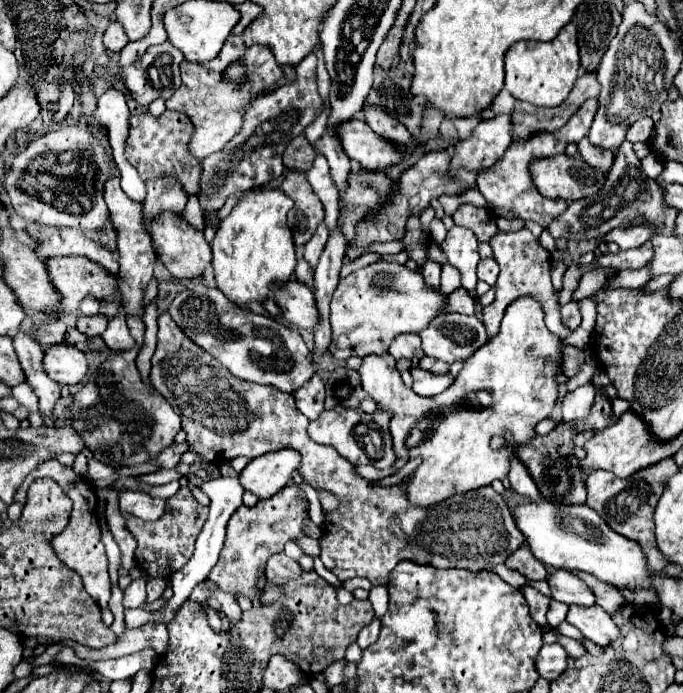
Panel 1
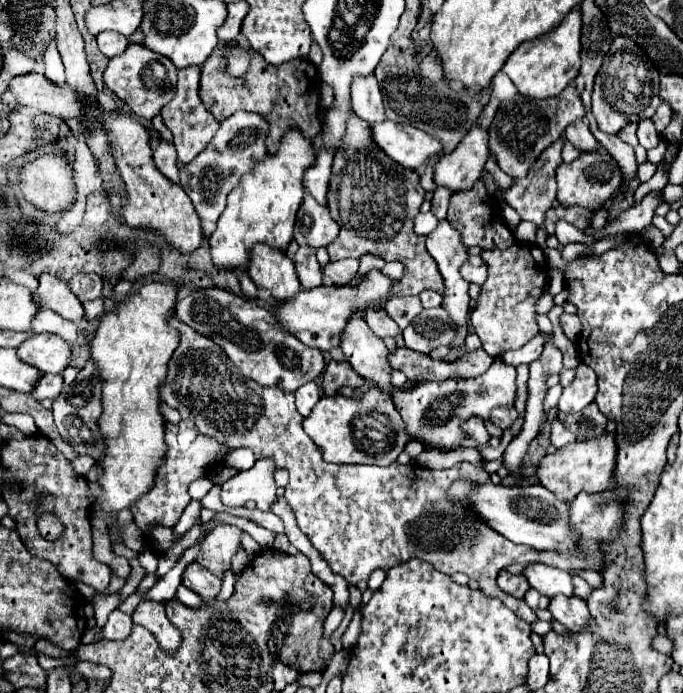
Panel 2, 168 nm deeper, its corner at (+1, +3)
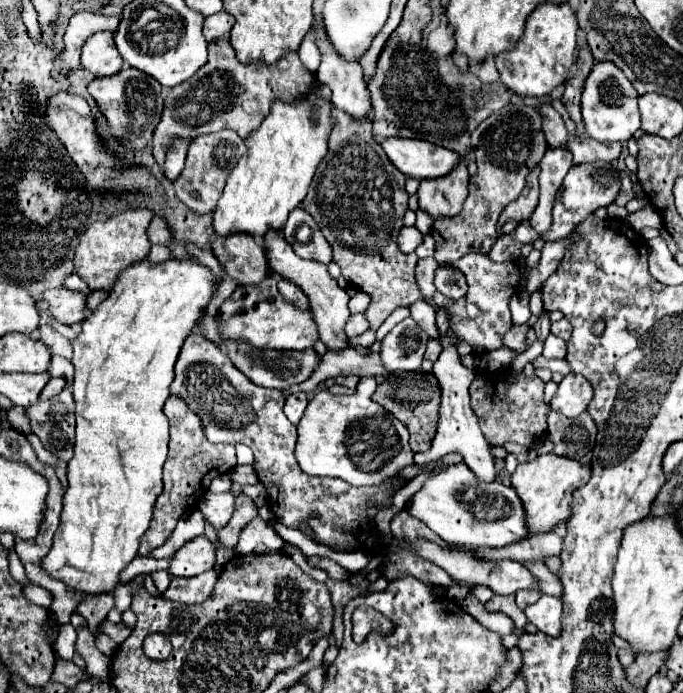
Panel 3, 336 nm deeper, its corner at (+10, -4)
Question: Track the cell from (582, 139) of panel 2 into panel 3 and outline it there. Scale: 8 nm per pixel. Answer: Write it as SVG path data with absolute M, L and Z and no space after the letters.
M540 105L536 107L542 117L544 117L544 123L542 123L542 129L546 133L546 141L548 145L552 147L566 147L570 135L566 131L566 123L562 119L562 115L558 111L554 111L550 105Z

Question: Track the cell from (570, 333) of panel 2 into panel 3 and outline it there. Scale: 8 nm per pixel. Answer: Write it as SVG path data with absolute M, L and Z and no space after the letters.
M560 319L560 321L552 323L552 329L550 329L550 333L554 333L556 337L562 337L564 341L568 341L568 339L570 339L570 335L572 335L570 321L568 321L568 319Z

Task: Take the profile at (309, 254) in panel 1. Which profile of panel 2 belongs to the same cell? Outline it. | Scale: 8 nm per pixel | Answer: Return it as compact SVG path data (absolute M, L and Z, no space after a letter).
M299 248L293 256L297 278L305 290L321 286L323 284L323 270L321 264L315 258L315 250L311 248Z

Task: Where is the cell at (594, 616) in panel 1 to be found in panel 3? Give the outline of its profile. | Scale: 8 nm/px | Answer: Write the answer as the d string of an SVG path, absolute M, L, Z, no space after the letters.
M542 595L534 605L524 609L530 623L534 623L546 635L562 633L562 601L558 597Z

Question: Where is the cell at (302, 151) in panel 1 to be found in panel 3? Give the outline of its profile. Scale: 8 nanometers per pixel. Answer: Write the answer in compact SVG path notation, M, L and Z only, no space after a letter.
M216 39L208 45L208 63L198 69L194 79L186 79L172 91L168 91L164 99L164 113L154 129L152 155L158 165L164 163L164 155L170 147L170 139L176 137L198 137L202 133L214 133L220 129L234 129L240 137L248 137L258 129L262 119L268 115L268 107L282 99L284 103L294 105L300 97L304 97L314 83L314 75L306 71L300 63L298 55L292 53L282 57L278 63L260 65L250 63L244 65L236 59L236 51L228 39Z

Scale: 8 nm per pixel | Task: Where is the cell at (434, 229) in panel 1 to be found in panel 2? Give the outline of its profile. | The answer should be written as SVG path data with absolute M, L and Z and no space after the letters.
M427 212L427 214L417 214L415 216L415 234L419 234L419 236L427 236L429 232L433 232L435 228L437 228L437 218L431 214L431 212Z

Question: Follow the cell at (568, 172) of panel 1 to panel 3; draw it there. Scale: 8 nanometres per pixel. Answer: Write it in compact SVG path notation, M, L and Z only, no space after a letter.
M594 161L594 163L574 165L568 171L568 175L564 177L560 191L556 193L554 213L552 213L552 219L554 219L552 229L542 239L544 241L558 241L558 239L570 235L578 227L578 223L582 223L582 219L592 215L592 211L596 211L600 207L608 207L610 203L614 203L618 191L620 191L620 177L618 177L618 169L612 163Z

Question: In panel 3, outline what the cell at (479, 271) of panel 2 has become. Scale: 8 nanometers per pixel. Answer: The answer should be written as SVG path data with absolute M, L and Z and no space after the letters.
M438 267L434 285L440 293L452 299L460 299L462 295L466 295L466 277L460 269L454 267Z

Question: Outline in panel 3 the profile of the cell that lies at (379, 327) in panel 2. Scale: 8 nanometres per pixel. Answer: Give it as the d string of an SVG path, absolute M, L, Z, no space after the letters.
M364 313L350 315L350 319L348 319L348 323L346 323L346 333L348 333L348 337L358 337L358 335L362 335L362 333L368 331L368 329L370 329L370 327L368 327L368 323L366 323Z

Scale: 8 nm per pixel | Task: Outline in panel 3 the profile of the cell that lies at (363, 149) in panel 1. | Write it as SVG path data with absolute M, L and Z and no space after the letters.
M386 137L380 141L392 165L402 171L406 177L414 179L436 179L450 173L460 155L448 151L446 147L438 147L434 143L426 143L422 139L404 139L404 137Z

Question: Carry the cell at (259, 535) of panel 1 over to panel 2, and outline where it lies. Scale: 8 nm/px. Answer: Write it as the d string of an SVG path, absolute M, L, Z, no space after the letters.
M229 524L215 526L201 542L201 550L195 562L211 570L215 576L223 578L225 570L231 566L231 558L235 556L237 546L241 544L241 534L243 534L241 528Z

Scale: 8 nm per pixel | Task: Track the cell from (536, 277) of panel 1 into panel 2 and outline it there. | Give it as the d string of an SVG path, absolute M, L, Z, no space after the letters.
M517 242L507 250L483 250L481 258L487 264L489 276L477 296L471 324L481 338L483 350L489 356L499 356L505 350L521 348L537 334L535 302L545 292L547 262L541 248L523 242Z

